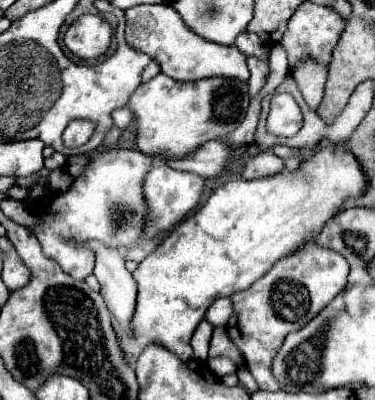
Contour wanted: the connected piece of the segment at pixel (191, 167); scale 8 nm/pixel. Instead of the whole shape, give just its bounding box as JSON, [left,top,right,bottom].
[162,141,232,177]

